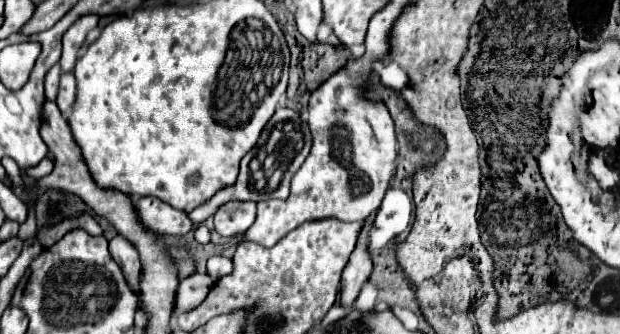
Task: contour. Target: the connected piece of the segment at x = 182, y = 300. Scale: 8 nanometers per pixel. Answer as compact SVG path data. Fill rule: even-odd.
M193 274L189 278L183 278L177 290L177 300L175 300L175 314L185 312L201 304L213 286L213 280L207 274Z

